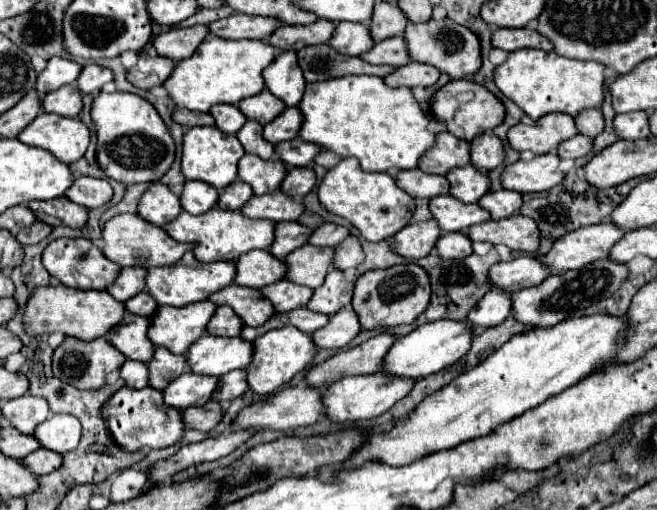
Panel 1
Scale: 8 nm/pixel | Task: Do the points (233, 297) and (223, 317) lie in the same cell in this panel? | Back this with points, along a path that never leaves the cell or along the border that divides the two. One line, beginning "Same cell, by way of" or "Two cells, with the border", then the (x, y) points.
Two cells, with the border (218, 307), (226, 306), (232, 308), (234, 315), (237, 315), (238, 319), (241, 319), (244, 325)

